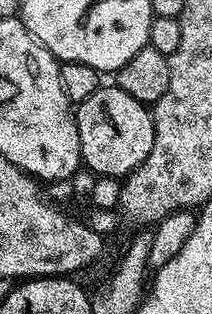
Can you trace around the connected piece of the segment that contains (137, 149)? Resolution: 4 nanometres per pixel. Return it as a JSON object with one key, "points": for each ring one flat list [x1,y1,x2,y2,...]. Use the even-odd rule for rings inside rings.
{"points":[[101,86,78,105,74,115,80,159,92,174,123,178,146,162,146,154,150,154,150,146,154,146,154,122,149,105,138,102,138,98,130,98,121,88]]}

